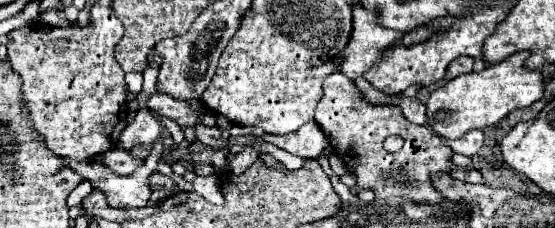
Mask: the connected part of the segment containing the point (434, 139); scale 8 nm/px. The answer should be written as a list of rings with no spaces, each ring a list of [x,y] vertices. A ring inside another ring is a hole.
[[[332,71],[324,79],[322,89],[324,95],[316,107],[316,121],[322,125],[330,145],[346,163],[348,171],[356,175],[358,187],[352,189],[354,195],[358,195],[360,189],[370,187],[378,199],[408,197],[420,203],[444,201],[440,193],[430,185],[432,173],[448,171],[452,167],[452,151],[442,145],[438,135],[426,129],[426,125],[414,125],[406,121],[400,107],[366,103],[362,99],[362,93],[348,77],[344,77],[342,71]],[[390,135],[400,135],[404,139],[404,147],[396,153],[384,149],[384,139]]]

